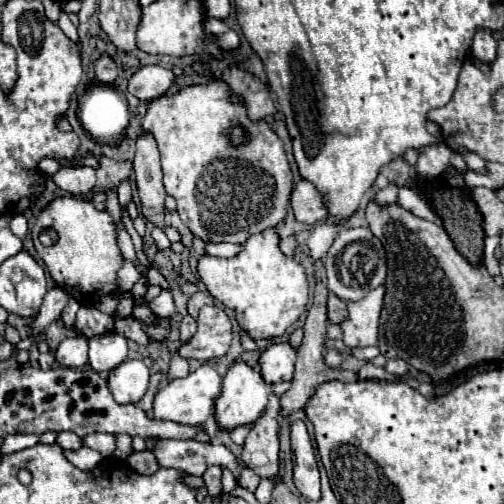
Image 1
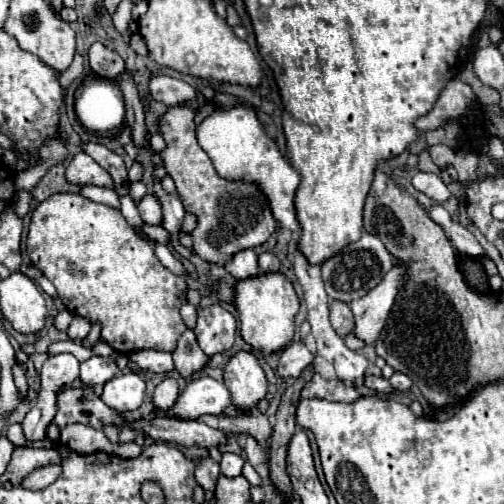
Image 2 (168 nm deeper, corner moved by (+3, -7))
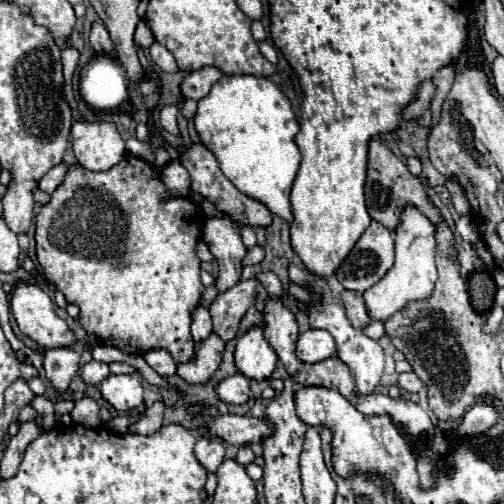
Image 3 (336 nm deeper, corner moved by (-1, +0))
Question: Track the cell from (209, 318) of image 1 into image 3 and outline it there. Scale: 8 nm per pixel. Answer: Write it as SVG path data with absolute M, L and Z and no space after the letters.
M256 279L240 281L232 289L220 293L214 303L210 305L210 315L212 315L212 331L222 339L222 341L232 341L238 333L240 321L246 315L246 309L252 305L254 295L256 295Z

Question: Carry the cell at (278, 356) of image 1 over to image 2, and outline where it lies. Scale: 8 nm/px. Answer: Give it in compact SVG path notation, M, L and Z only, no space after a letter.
M292 342L280 354L280 366L278 366L280 378L286 380L290 376L300 376L302 370L314 364L314 358L316 356L302 342Z

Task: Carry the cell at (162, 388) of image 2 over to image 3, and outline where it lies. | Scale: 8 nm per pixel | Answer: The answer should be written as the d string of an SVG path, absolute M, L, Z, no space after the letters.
M156 401L152 407L148 407L144 411L142 421L138 421L136 425L130 427L130 433L136 433L136 435L154 435L162 427L162 413L164 413L164 409L166 409L164 401Z

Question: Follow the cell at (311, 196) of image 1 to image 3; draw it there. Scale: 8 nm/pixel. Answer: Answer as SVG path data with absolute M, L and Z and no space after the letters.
M222 75L222 79L210 89L210 93L198 101L198 111L194 115L194 125L198 137L206 149L214 153L222 173L248 197L264 203L274 215L292 223L292 207L290 207L290 189L294 177L298 173L302 155L294 143L298 133L298 121L290 107L290 101L284 93L268 79L254 75Z

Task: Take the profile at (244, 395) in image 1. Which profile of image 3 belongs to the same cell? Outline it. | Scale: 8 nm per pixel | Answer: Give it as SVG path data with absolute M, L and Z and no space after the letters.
M262 327L244 333L234 351L234 363L242 375L254 381L264 381L272 375L278 357L268 341L262 337Z

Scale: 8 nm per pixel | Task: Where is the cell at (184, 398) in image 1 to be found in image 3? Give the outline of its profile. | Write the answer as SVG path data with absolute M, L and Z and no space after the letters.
M242 373L226 377L216 385L216 395L230 405L246 403L250 397L250 381Z

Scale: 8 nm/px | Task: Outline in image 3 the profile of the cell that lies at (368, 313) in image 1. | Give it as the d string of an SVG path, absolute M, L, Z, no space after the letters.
M406 207L402 211L402 223L394 231L394 241L396 241L396 261L392 269L364 293L368 315L376 321L390 319L408 301L430 297L434 283L438 279L434 263L434 251L436 251L434 225L416 207Z

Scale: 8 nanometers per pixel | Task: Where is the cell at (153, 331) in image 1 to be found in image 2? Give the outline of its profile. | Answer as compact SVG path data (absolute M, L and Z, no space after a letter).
M52 194L48 200L44 200L42 204L38 204L38 208L34 210L32 214L32 222L30 222L30 232L28 232L28 240L26 240L26 250L28 250L28 256L32 260L32 264L56 286L56 292L60 296L60 300L64 302L64 306L68 308L68 312L76 314L76 316L82 316L82 318L88 318L92 324L98 322L102 326L102 332L100 332L100 338L110 344L114 348L114 352L118 354L132 354L132 352L138 352L138 350L146 350L146 348L154 348L154 350L162 350L162 352L174 352L176 348L176 342L178 342L178 336L182 336L182 332L186 330L182 318L180 318L180 306L186 302L184 300L184 292L188 290L186 286L186 280L172 274L168 268L164 268L160 264L160 260L156 258L154 254L154 242L152 240L146 240L142 238L126 220L124 216L120 214L120 210L116 208L110 208L110 206L104 206L104 204L96 204L88 198L82 198L80 194Z

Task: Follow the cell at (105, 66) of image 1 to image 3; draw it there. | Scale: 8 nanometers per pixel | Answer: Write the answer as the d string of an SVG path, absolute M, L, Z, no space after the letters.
M100 21L92 25L90 45L92 45L92 49L94 49L98 55L112 55L112 51L114 51L114 45L112 45L112 41L110 41L110 35L108 35L106 27L104 27Z

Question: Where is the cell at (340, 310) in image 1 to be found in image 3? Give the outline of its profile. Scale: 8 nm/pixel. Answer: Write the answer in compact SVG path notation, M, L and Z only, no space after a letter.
M342 291L342 301L344 301L344 307L346 307L346 317L348 321L352 323L352 327L356 329L364 329L368 323L370 323L370 315L366 311L366 305L362 301L362 295L360 293L354 293L354 291Z

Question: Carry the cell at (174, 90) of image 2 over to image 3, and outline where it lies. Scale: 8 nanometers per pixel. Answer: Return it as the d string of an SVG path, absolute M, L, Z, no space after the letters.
M202 67L200 71L192 71L186 75L186 79L182 79L180 83L180 91L184 93L186 99L194 99L200 101L210 93L210 87L222 77L222 73L214 67Z

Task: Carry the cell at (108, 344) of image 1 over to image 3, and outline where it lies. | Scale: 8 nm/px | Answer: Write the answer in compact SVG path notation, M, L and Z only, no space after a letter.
M92 359L90 363L86 363L80 369L80 375L86 385L98 385L100 381L104 381L110 375L110 369L108 369L108 363L98 363Z

